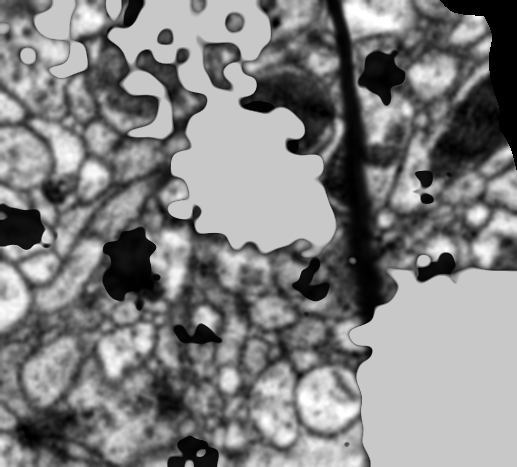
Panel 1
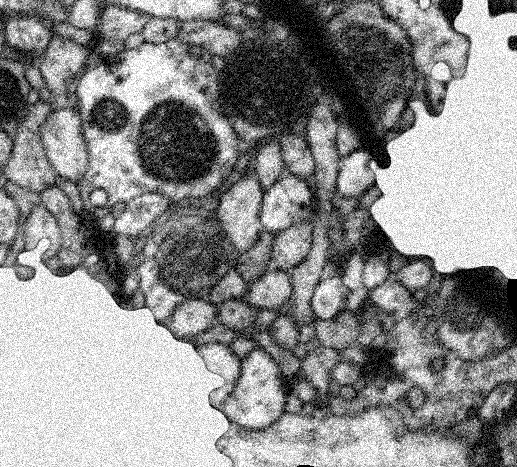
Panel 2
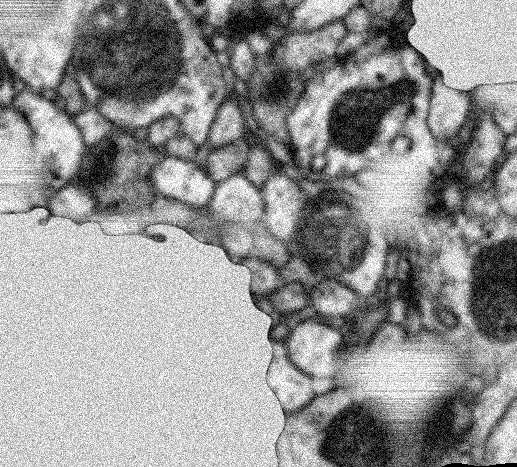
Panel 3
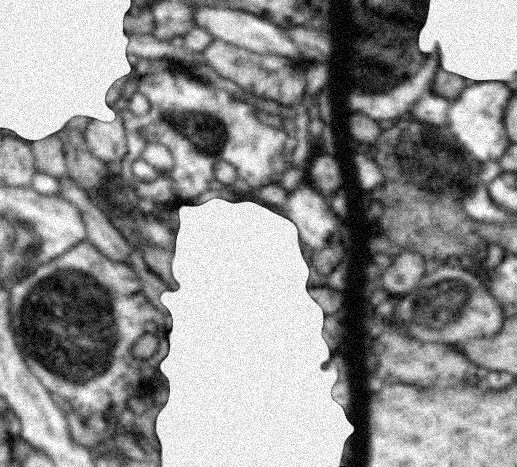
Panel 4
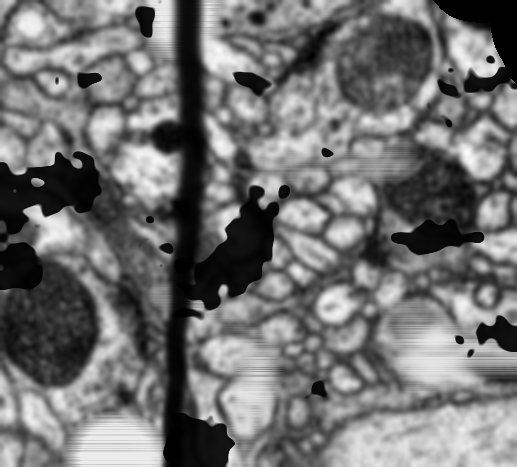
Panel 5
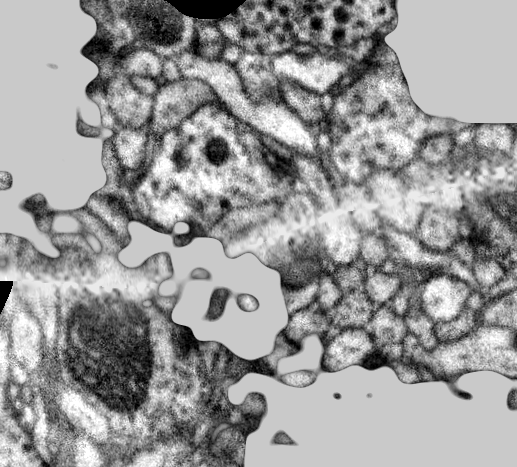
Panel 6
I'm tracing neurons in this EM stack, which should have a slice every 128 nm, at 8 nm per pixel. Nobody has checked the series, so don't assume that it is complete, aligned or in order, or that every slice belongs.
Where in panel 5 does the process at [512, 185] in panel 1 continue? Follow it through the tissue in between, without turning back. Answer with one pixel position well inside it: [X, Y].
[6, 152]

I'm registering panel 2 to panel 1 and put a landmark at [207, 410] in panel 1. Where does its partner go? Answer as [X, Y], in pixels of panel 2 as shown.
[322, 390]

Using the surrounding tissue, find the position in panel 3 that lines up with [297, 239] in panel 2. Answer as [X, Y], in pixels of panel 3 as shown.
[243, 233]

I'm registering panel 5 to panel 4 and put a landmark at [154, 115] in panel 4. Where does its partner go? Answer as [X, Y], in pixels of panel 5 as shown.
[153, 120]

